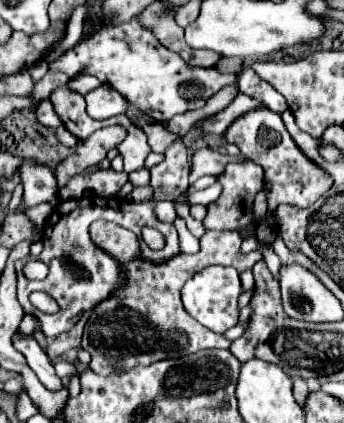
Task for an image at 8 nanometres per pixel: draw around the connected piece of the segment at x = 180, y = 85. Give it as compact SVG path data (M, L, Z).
M136 19L124 25L100 27L88 41L80 41L76 47L50 61L52 71L62 71L70 79L78 75L94 75L102 83L114 87L128 103L148 113L158 123L168 123L174 115L202 109L206 101L222 87L236 83L234 73L222 73L218 69L186 67L186 63L166 47L160 47L156 37L138 25Z

